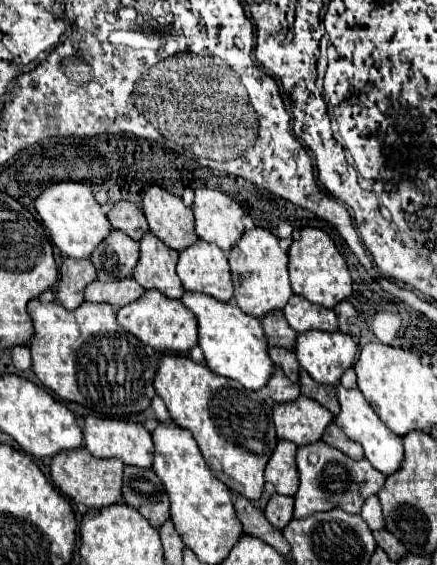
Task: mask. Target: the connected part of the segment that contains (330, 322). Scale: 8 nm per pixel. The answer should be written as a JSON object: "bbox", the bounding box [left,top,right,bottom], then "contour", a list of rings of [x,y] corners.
{"bbox":[283,295,339,333],"contour":[[[293,295],[289,299],[289,303],[283,309],[283,313],[287,315],[287,321],[291,323],[291,327],[297,333],[311,331],[311,329],[317,329],[317,331],[339,331],[339,321],[337,321],[337,315],[335,315],[333,309],[309,303],[307,299],[297,297],[297,295]]]}

